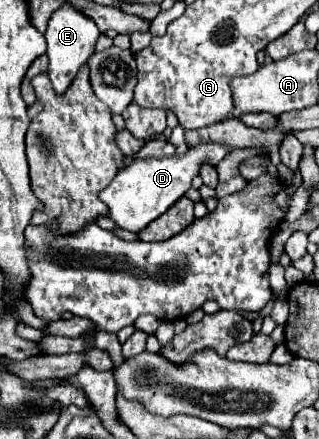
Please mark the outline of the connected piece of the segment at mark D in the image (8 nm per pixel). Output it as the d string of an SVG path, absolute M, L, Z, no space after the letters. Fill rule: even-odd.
M201 143L189 147L185 155L175 153L173 157L135 159L115 175L105 191L101 191L101 201L109 207L109 217L117 223L117 227L139 233L191 189L191 181L199 175L199 167L203 163L217 167L219 161L229 155L229 151L231 149L221 143Z

